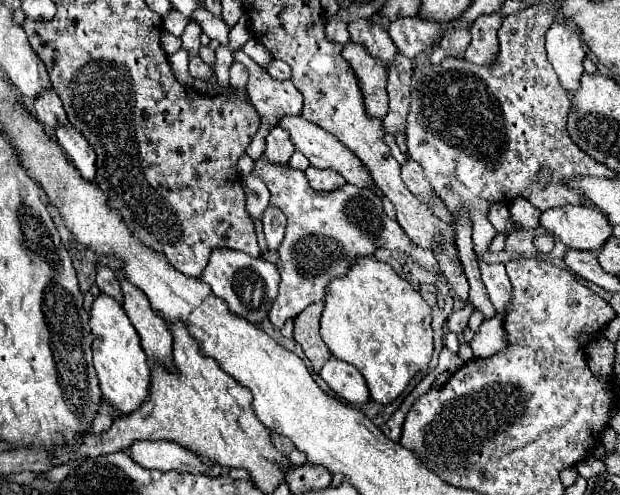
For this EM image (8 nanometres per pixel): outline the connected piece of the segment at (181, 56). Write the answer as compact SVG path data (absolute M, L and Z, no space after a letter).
M177 50L175 54L171 54L169 56L169 64L171 64L171 68L173 68L173 72L175 72L175 78L181 82L181 84L185 84L185 86L189 86L191 84L191 76L189 76L189 72L187 72L187 52L185 50Z

